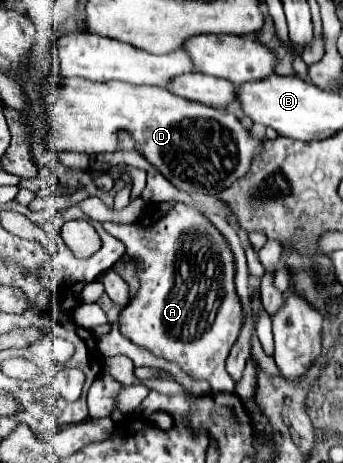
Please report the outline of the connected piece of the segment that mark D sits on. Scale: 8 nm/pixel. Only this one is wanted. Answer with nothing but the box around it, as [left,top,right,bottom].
[42,79,262,195]

